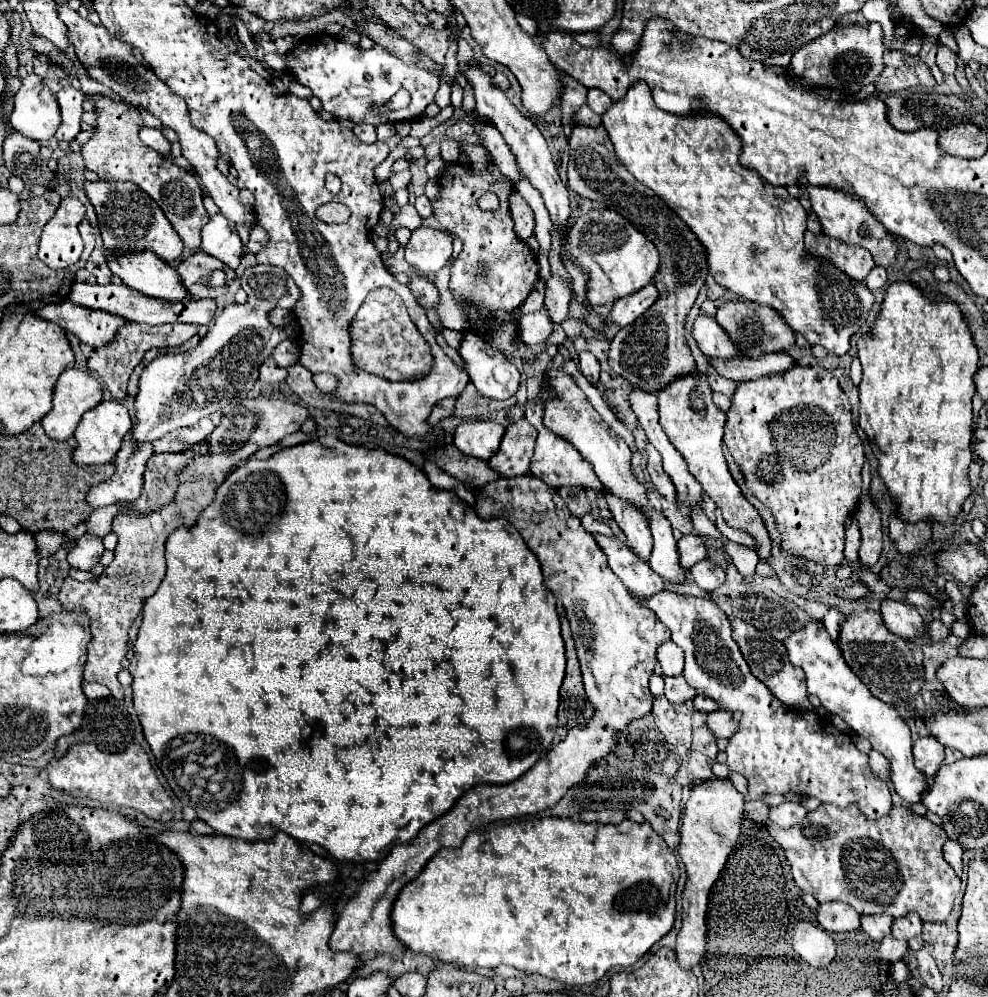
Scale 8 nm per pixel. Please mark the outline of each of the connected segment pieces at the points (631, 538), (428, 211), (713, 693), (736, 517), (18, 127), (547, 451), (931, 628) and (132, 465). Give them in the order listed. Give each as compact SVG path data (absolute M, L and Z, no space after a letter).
M607 492L607 504L609 504L609 510L611 510L617 526L625 532L629 548L643 562L649 562L649 558L651 558L651 534L649 534L649 524L645 522L645 516L641 516L639 510L633 510L633 506L625 506L625 502L619 502L609 492Z
M417 196L415 198L415 208L423 218L429 218L433 214L433 206L431 206L431 200L427 196Z
M663 590L657 594L657 598L651 598L649 602L643 602L643 606L651 608L657 618L665 624L665 628L671 632L671 640L683 648L685 652L685 670L683 678L689 686L697 690L697 694L715 700L723 710L727 712L741 712L739 730L731 736L727 744L727 766L731 770L737 770L749 780L749 792L747 798L757 800L763 792L769 794L799 794L799 796L815 796L823 804L833 804L837 808L849 808L857 806L863 816L867 818L883 818L891 810L891 792L885 782L877 780L871 770L867 756L861 754L851 738L839 730L833 728L829 718L819 716L817 712L801 712L791 710L783 702L775 698L775 694L757 678L753 678L747 662L743 660L741 650L737 650L737 644L731 638L731 626L725 616L725 612L719 610L719 606L711 600L701 600L693 596L681 596L677 592Z
M701 372L685 374L685 376L669 382L665 388L661 388L657 392L657 398L659 398L661 426L663 426L665 434L669 436L671 444L687 460L689 472L699 480L699 484L703 486L703 492L723 510L723 518L725 518L727 526L749 532L759 544L759 552L757 552L759 558L769 560L771 558L771 540L767 536L763 520L757 514L757 510L747 502L747 498L741 494L739 486L735 484L733 476L727 470L727 462L723 458L723 448L721 448L725 414L711 400L711 386L709 386L707 376Z
M29 74L21 82L21 88L15 94L9 122L15 132L25 134L37 142L45 142L57 132L61 124L59 104L51 90L45 86L43 78Z
M541 390L541 394L539 394L537 400L529 400L525 404L525 418L539 432L537 434L537 444L535 444L535 454L531 458L531 474L535 478L543 480L551 488L559 488L559 486L581 486L581 488L601 490L601 482L593 474L593 468L589 466L589 462L585 462L581 458L581 454L573 446L569 446L569 442L565 442L563 438L557 438L557 434L553 434L549 428L543 426L543 404L549 398L553 398L553 392L551 390Z
M935 620L928 625L927 633L933 640L943 640L951 633L951 627L944 625L940 620Z
M125 434L121 450L115 458L117 472L109 482L93 486L87 494L87 502L93 508L109 506L115 502L133 502L143 490L143 472L147 460L153 456L151 442L133 442L133 434Z

